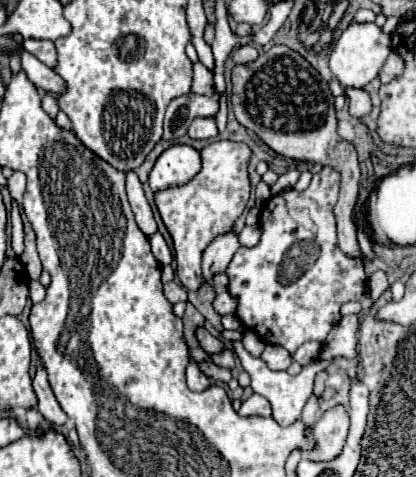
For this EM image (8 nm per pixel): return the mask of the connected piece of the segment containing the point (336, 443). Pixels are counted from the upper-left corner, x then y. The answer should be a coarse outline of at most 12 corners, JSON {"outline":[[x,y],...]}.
{"outline":[[336,405],[312,427],[312,461],[334,459],[348,435],[348,411]]}

